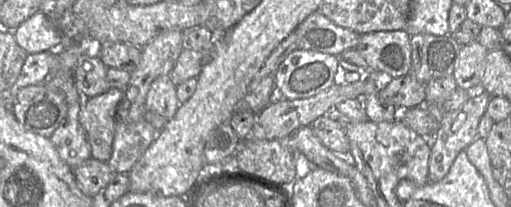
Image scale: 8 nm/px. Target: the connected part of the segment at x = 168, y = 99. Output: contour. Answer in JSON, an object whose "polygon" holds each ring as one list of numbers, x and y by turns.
{"polygon":[[170,74,156,78,149,88,146,107,170,120,180,105,176,88]]}

